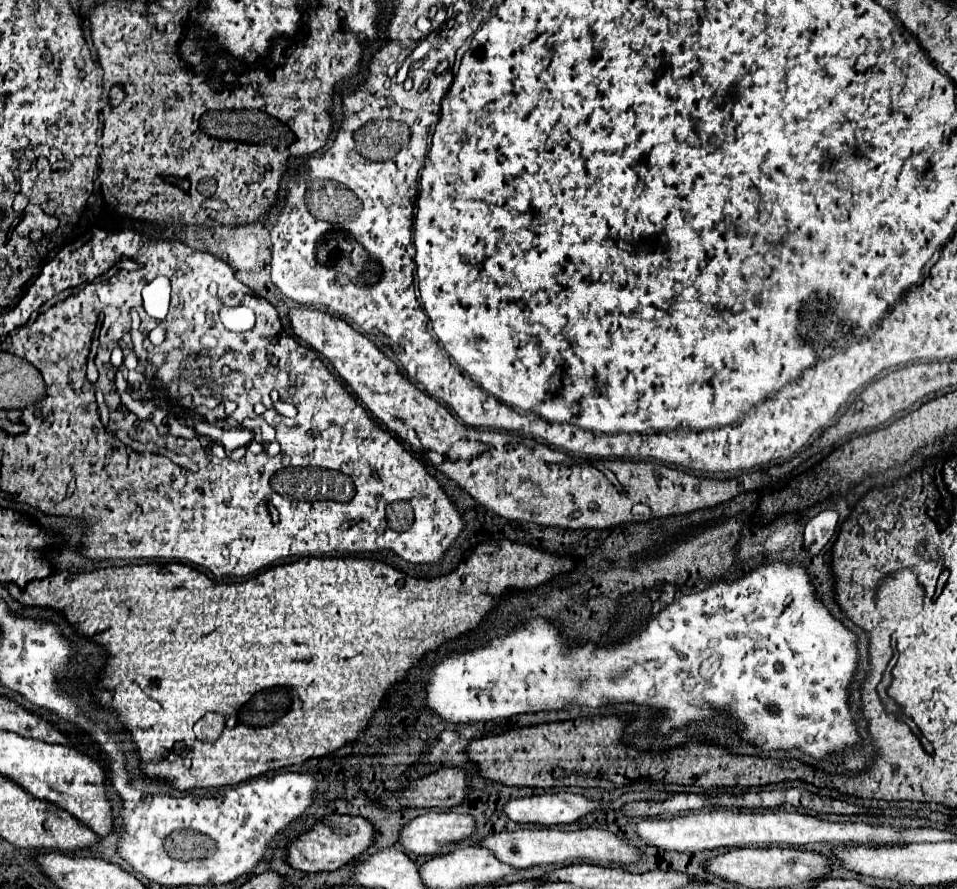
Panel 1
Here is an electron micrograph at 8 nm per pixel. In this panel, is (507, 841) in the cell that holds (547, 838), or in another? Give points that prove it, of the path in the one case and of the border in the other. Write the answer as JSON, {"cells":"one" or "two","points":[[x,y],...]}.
{"cells":"one","points":[[527,842]]}

